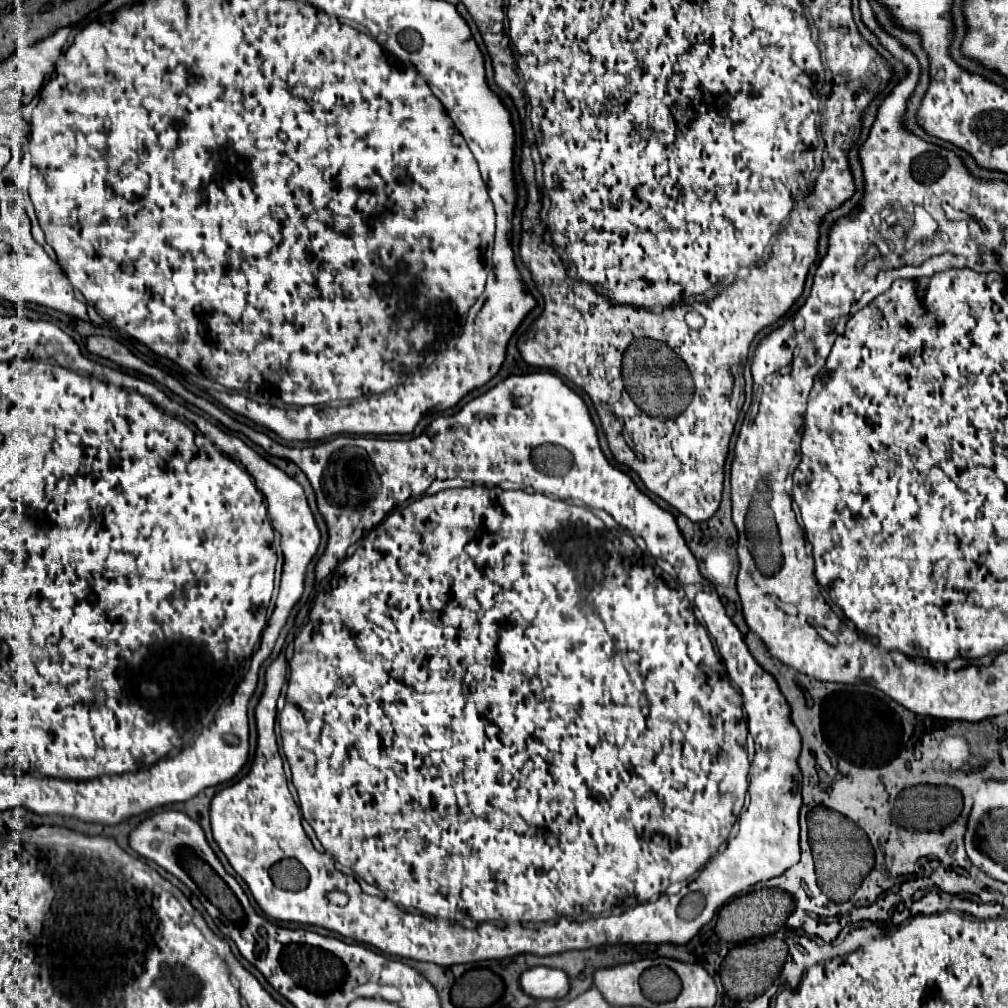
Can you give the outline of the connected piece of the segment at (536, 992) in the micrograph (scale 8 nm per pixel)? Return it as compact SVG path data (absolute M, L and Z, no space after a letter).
M536 966L520 976L520 986L532 998L560 1000L570 992L570 980L566 972L548 966Z

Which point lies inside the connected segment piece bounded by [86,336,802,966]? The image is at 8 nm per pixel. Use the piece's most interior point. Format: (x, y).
(455, 704)

